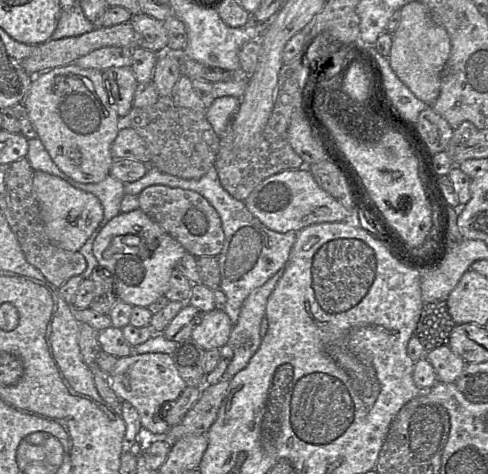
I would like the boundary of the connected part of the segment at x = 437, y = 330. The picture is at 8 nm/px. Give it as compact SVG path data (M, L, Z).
M446 300L424 304L415 335L424 348L436 349L448 345L450 333L457 325L447 308Z

